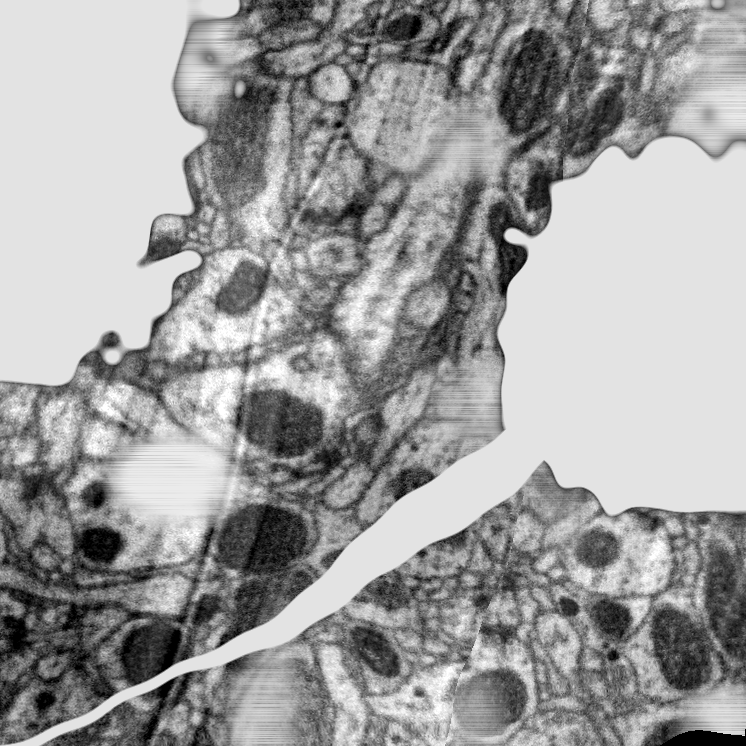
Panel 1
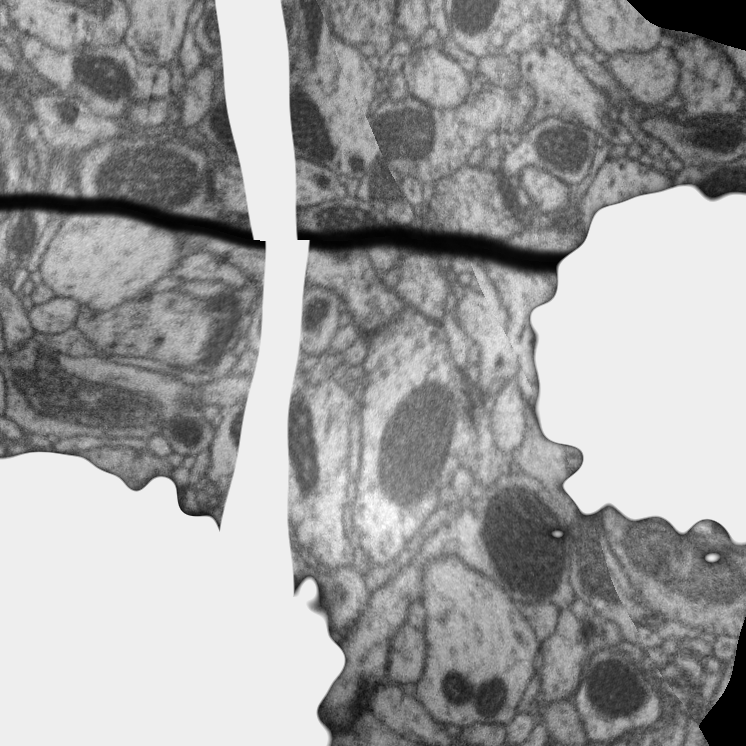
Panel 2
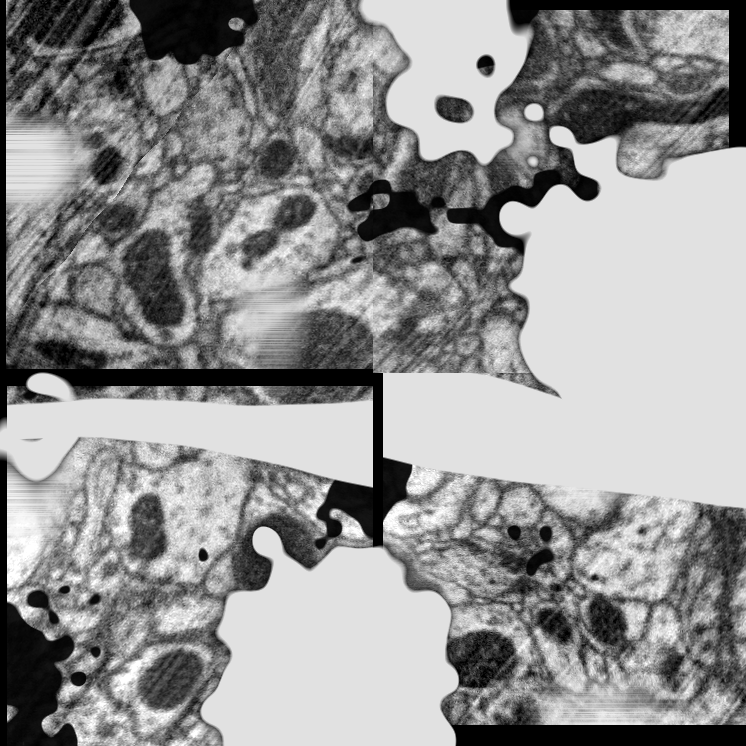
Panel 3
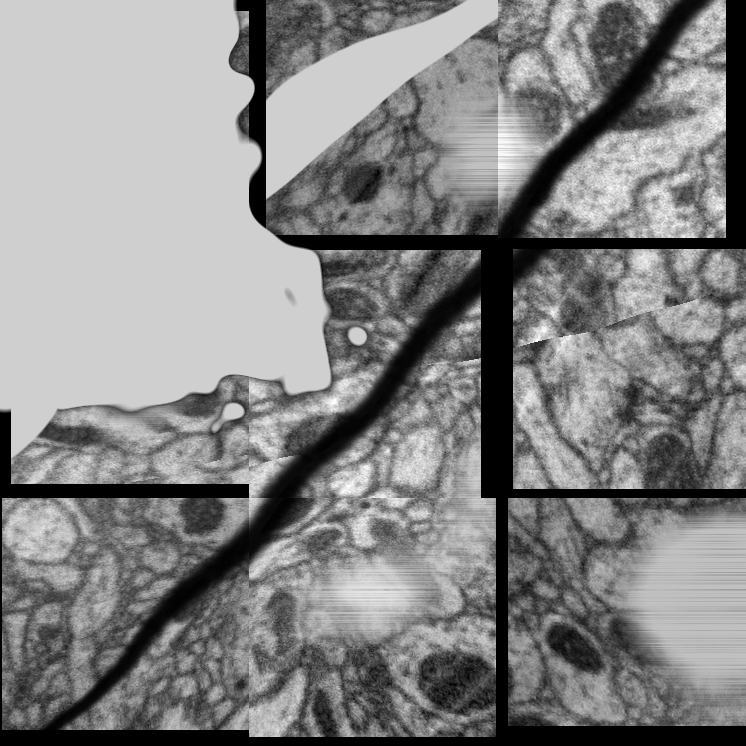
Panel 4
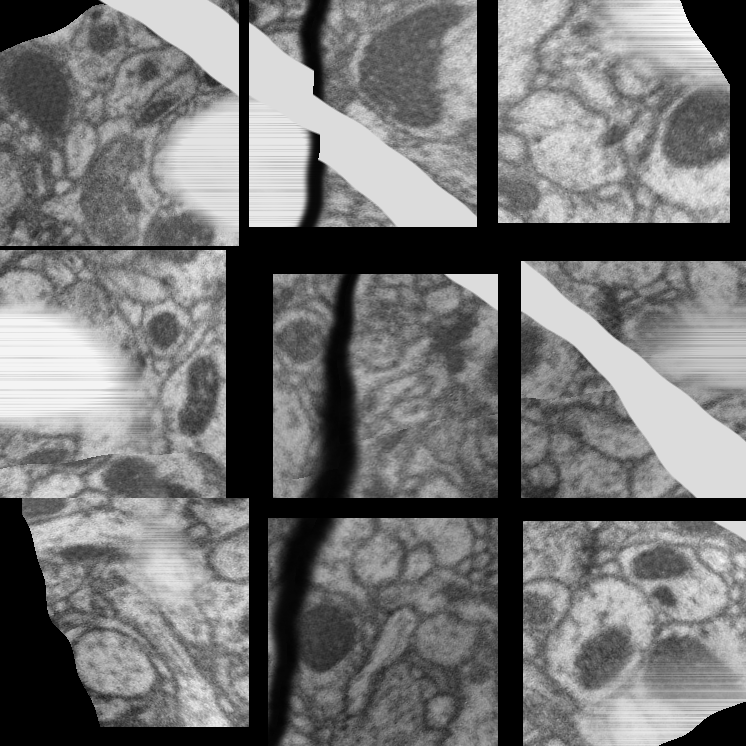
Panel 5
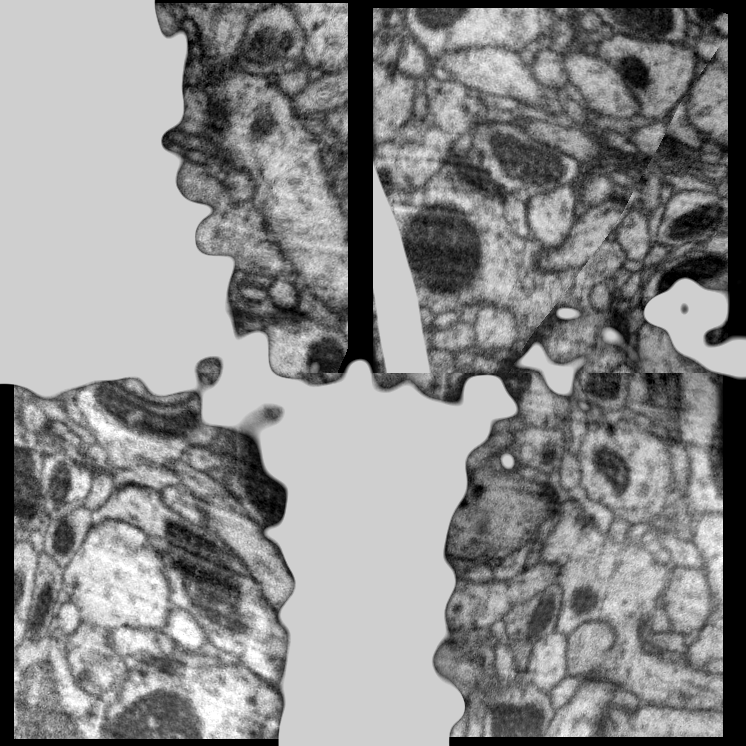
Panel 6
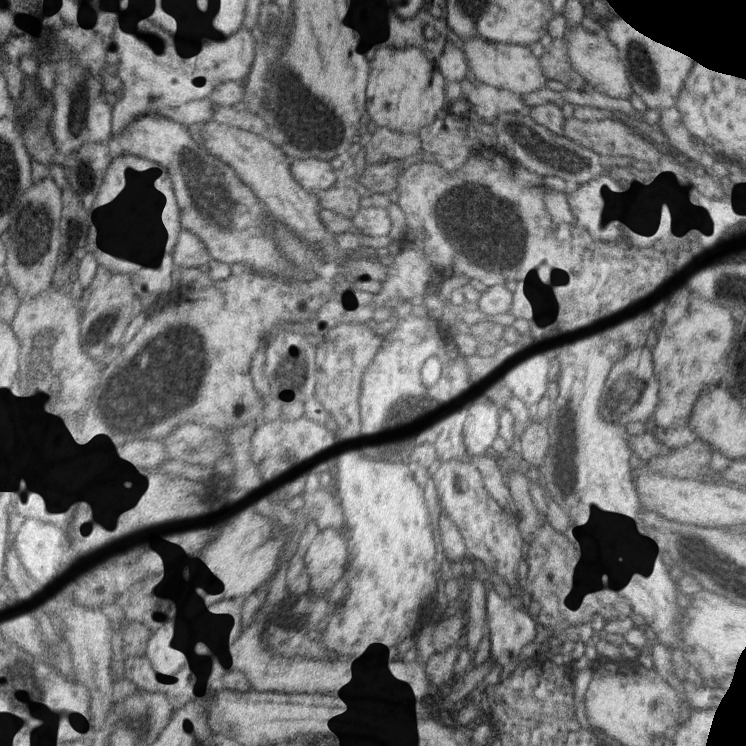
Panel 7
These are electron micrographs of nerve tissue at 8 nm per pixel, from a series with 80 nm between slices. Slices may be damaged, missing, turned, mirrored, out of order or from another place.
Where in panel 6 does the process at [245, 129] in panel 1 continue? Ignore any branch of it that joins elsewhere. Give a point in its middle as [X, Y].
[61, 722]

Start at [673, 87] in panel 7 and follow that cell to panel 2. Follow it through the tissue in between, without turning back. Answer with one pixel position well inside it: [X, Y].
[629, 22]

